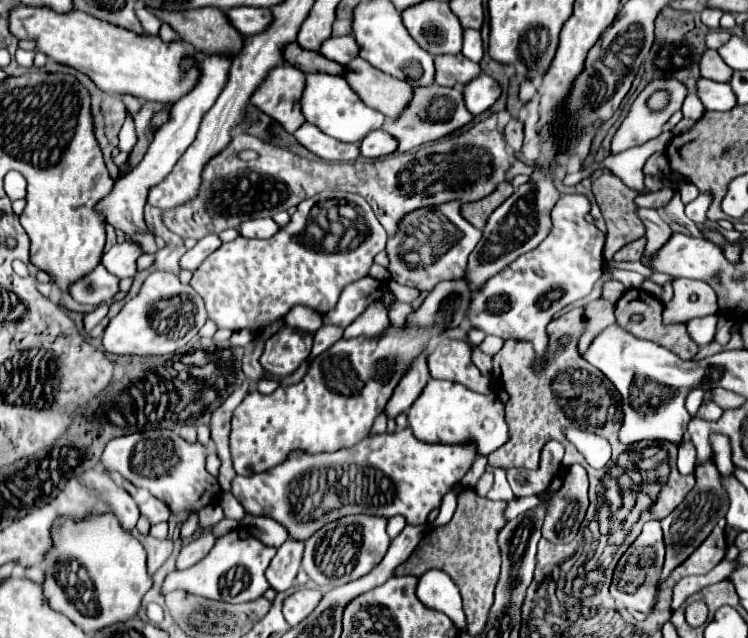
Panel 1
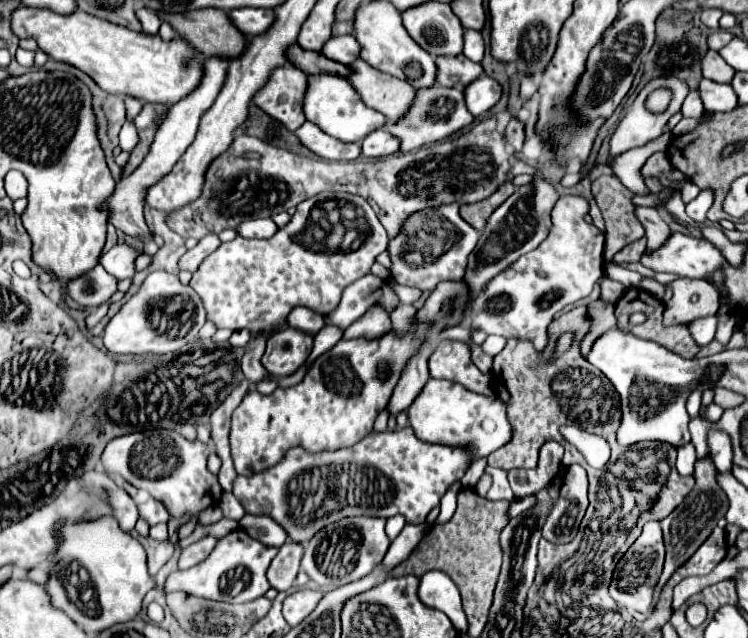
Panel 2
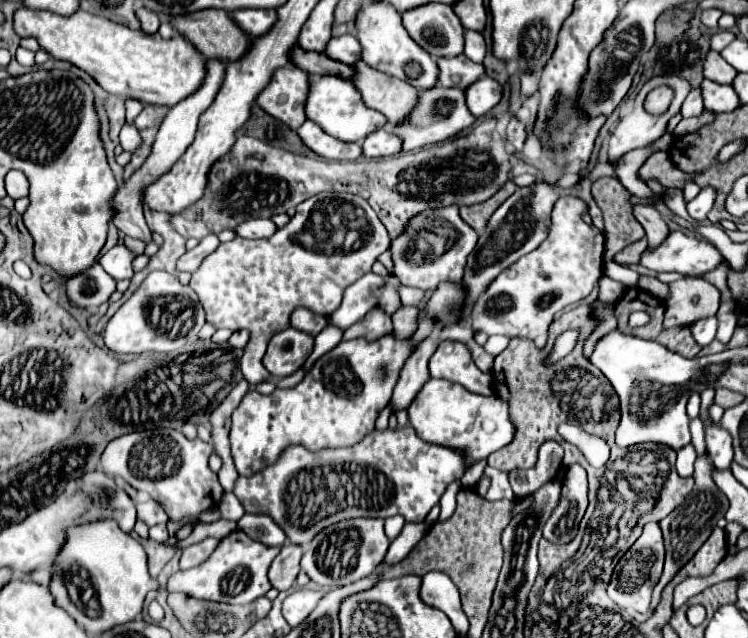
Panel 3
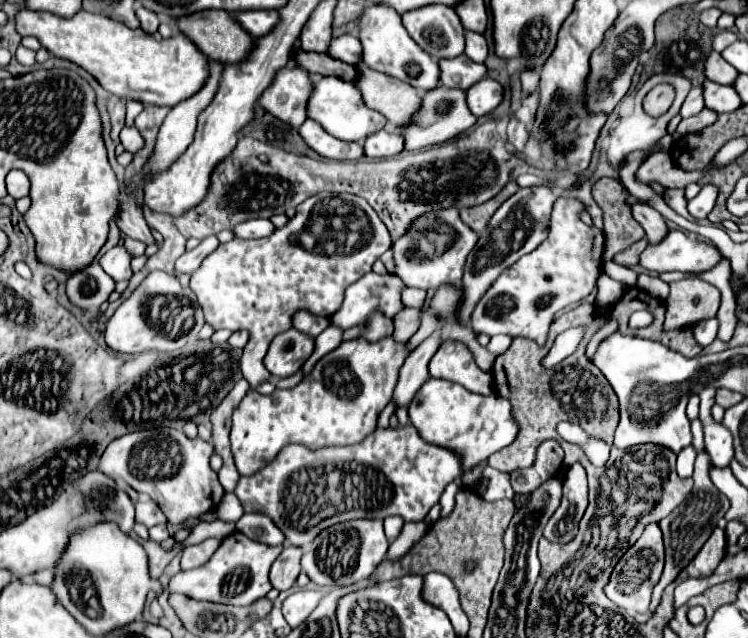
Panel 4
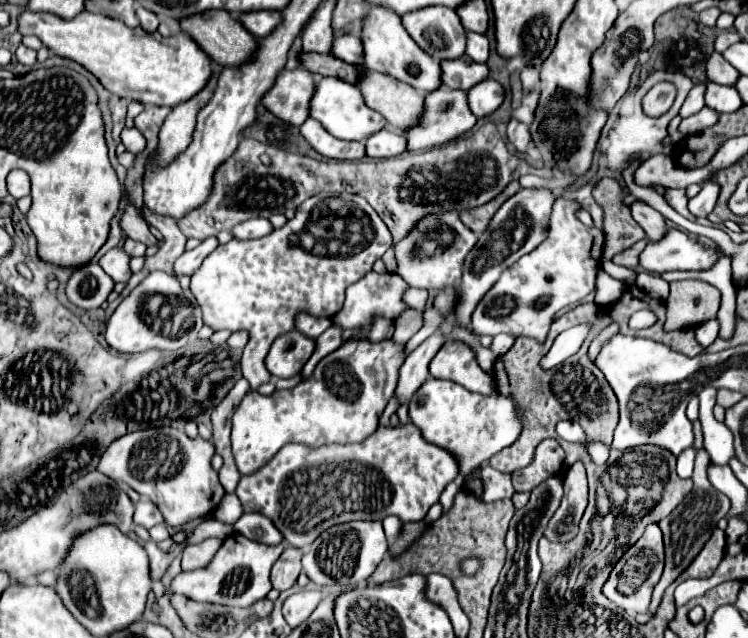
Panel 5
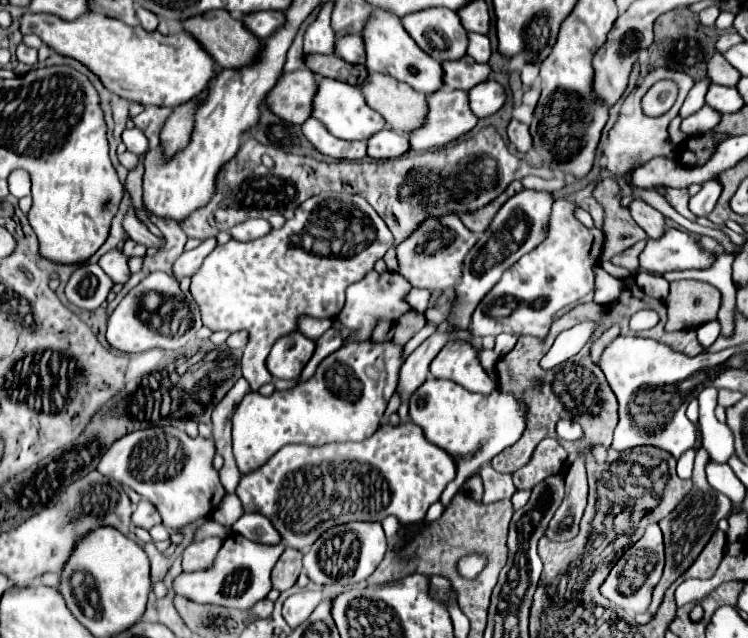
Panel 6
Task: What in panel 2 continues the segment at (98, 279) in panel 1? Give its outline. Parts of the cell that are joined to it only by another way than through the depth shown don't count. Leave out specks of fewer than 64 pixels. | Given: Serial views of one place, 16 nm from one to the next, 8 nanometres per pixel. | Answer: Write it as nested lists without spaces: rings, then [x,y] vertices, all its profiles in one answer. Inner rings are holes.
[[[94,266],[88,274],[70,280],[66,290],[68,296],[80,306],[98,308],[116,292],[116,278],[110,276],[102,266]]]

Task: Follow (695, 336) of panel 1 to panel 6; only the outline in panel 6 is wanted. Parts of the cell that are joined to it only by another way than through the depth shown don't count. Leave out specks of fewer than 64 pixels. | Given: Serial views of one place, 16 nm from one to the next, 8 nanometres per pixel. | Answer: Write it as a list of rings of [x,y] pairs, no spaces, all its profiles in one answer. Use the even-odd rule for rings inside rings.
[[[712,320],[712,322],[708,322],[708,324],[702,324],[702,326],[696,330],[696,334],[698,334],[698,342],[700,342],[704,348],[710,348],[710,346],[716,342],[716,338],[720,336],[720,324],[718,324],[718,320]]]

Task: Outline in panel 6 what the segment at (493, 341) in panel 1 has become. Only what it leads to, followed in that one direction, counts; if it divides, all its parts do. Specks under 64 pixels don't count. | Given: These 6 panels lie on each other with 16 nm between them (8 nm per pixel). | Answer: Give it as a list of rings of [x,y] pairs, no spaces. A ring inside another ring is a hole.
[[[498,334],[498,336],[496,336],[496,348],[494,348],[494,352],[496,352],[498,356],[504,356],[504,354],[508,354],[508,350],[512,350],[512,348],[516,346],[516,340],[518,340],[518,336]]]

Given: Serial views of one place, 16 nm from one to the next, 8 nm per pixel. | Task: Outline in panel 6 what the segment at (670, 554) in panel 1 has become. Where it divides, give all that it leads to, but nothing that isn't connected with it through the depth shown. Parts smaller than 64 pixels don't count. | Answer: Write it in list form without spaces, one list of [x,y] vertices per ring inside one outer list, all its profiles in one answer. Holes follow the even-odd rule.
[[[700,452],[694,460],[694,474],[692,474],[692,482],[694,488],[690,490],[690,494],[674,508],[674,512],[670,512],[664,520],[660,520],[660,528],[664,532],[664,544],[666,544],[666,566],[664,566],[664,574],[662,580],[658,582],[658,586],[654,588],[654,596],[652,596],[652,604],[650,604],[650,612],[656,612],[656,608],[660,606],[664,592],[668,590],[668,586],[680,578],[696,560],[696,556],[700,556],[700,552],[704,550],[704,544],[708,544],[710,536],[714,534],[714,530],[718,528],[718,520],[726,518],[732,512],[732,502],[710,488],[710,484],[706,482],[706,474],[704,474],[704,466],[706,466],[706,454]]]

